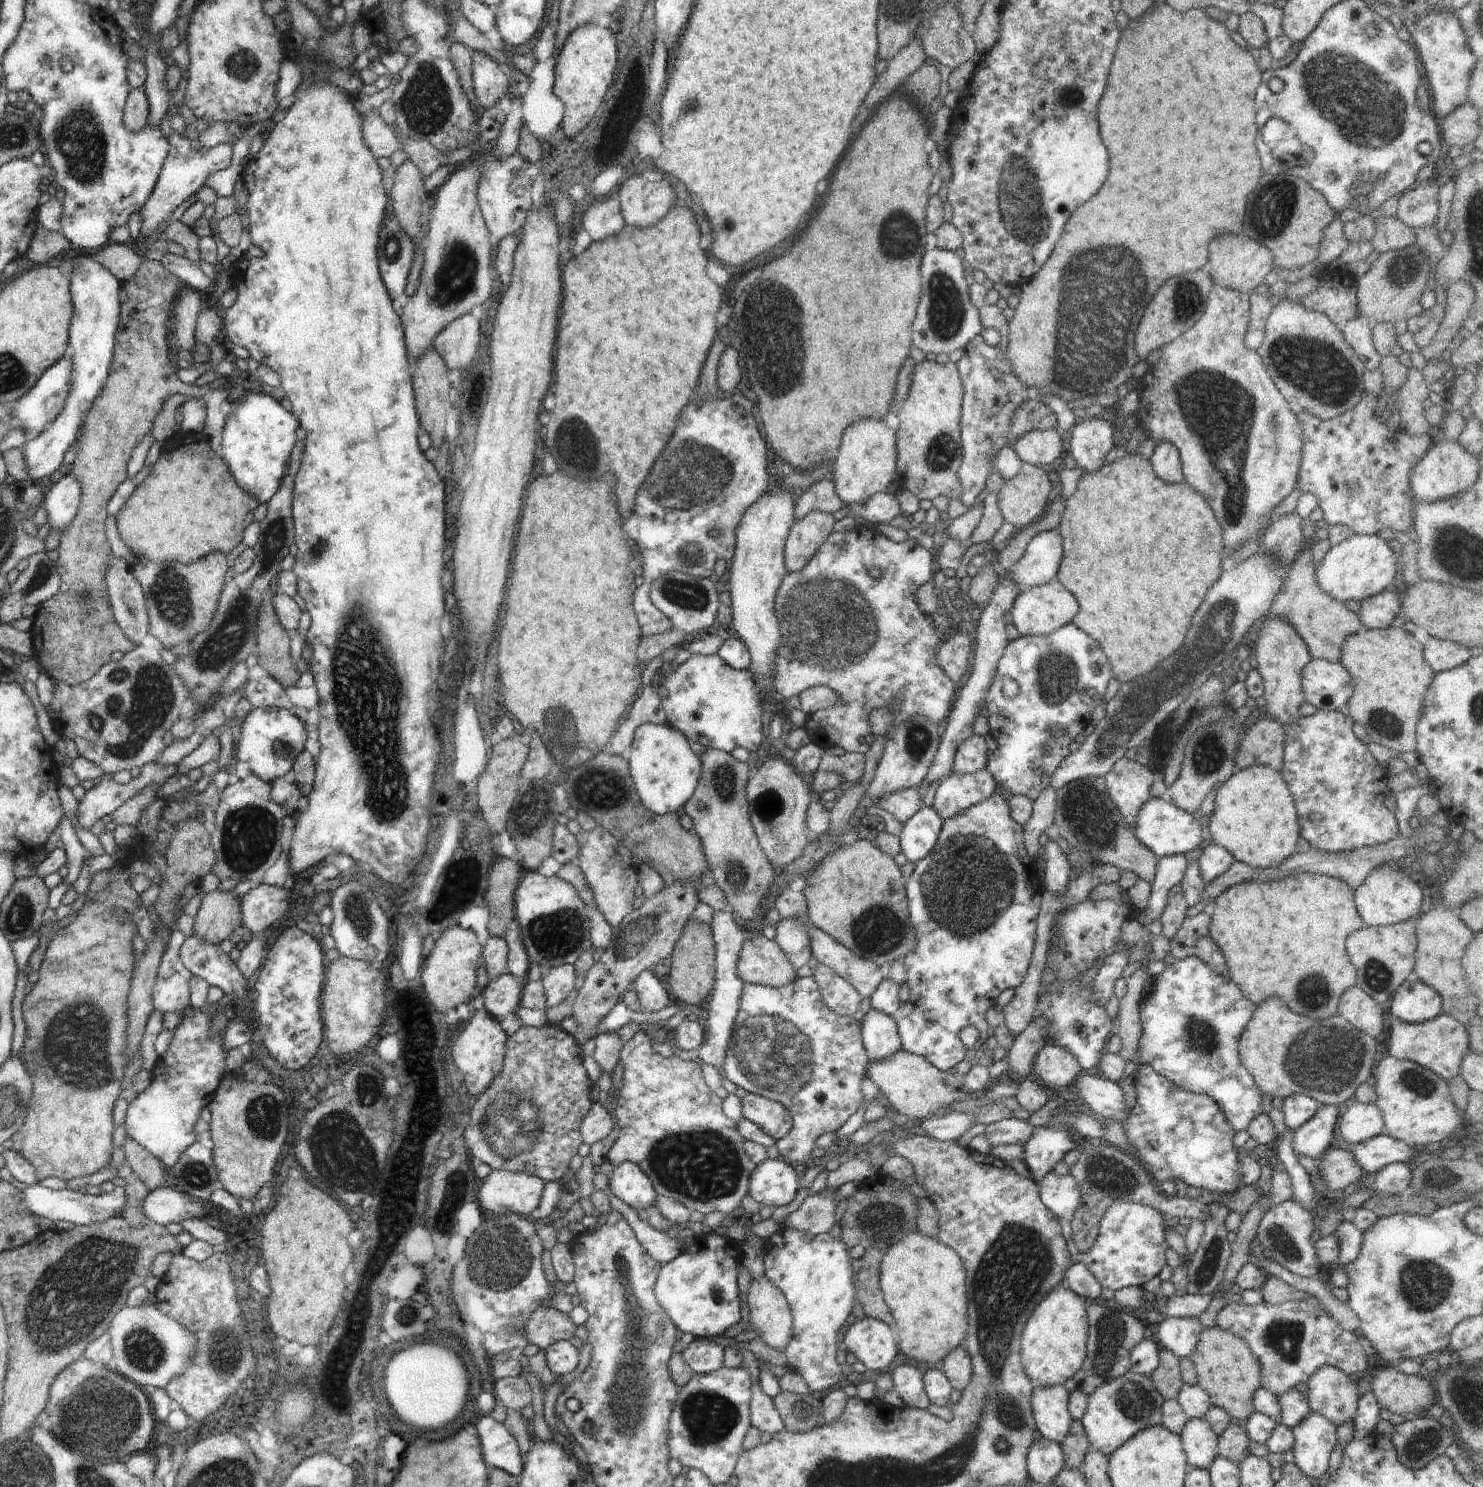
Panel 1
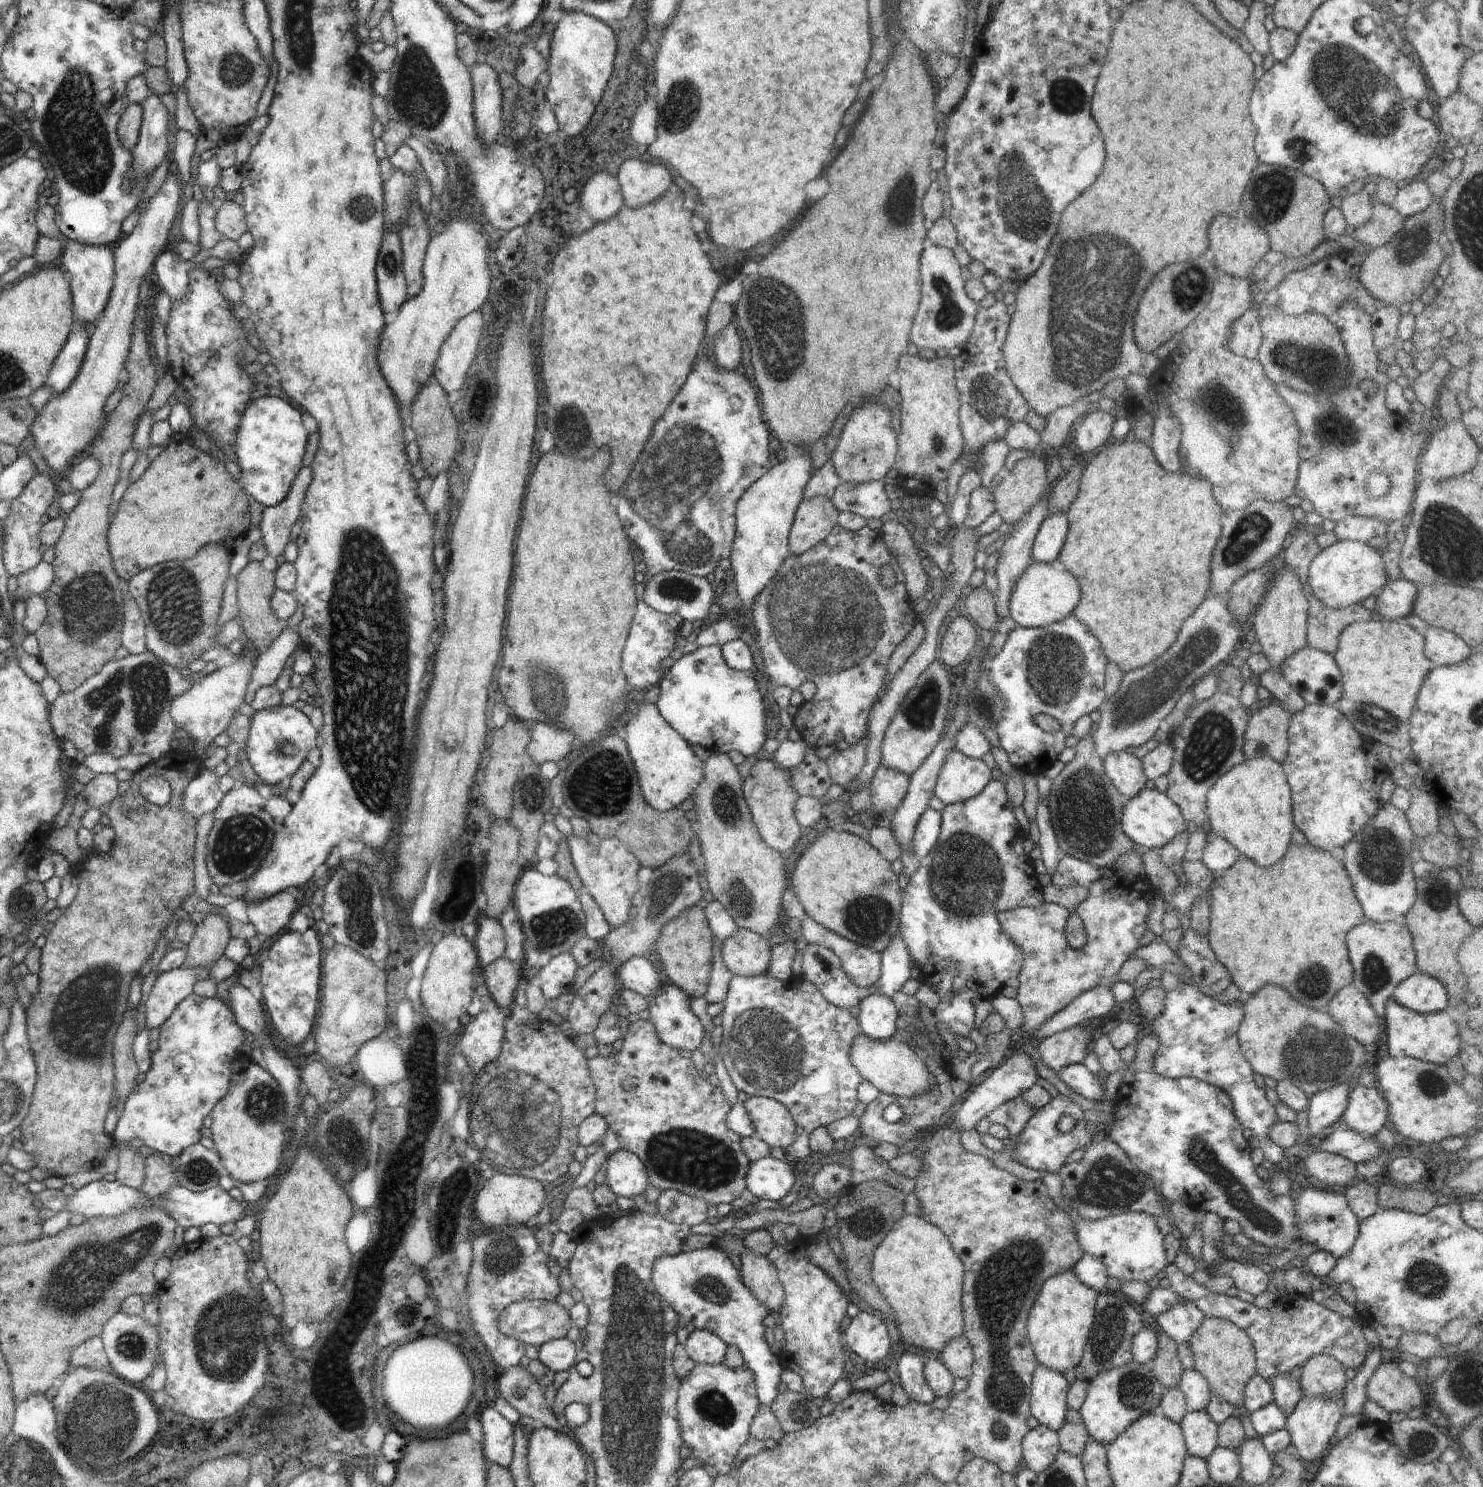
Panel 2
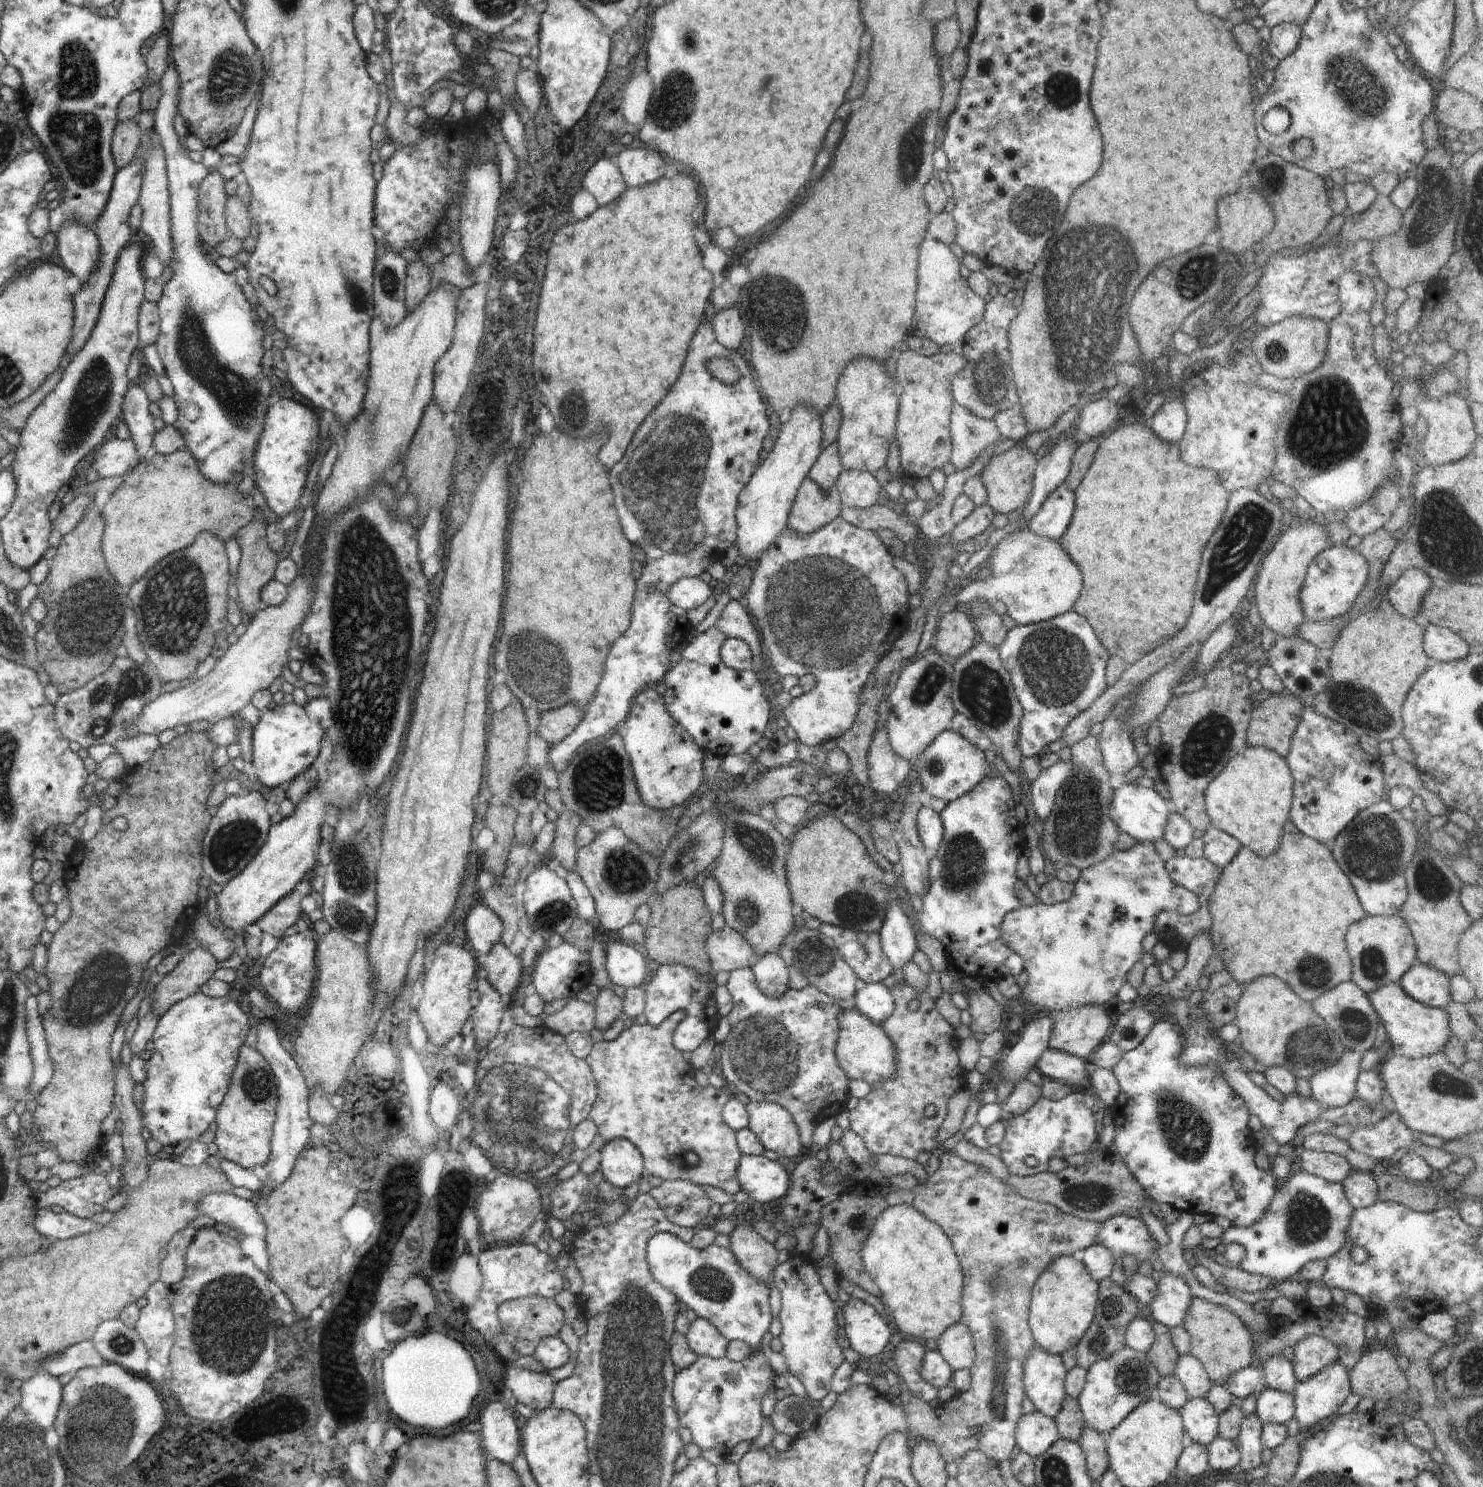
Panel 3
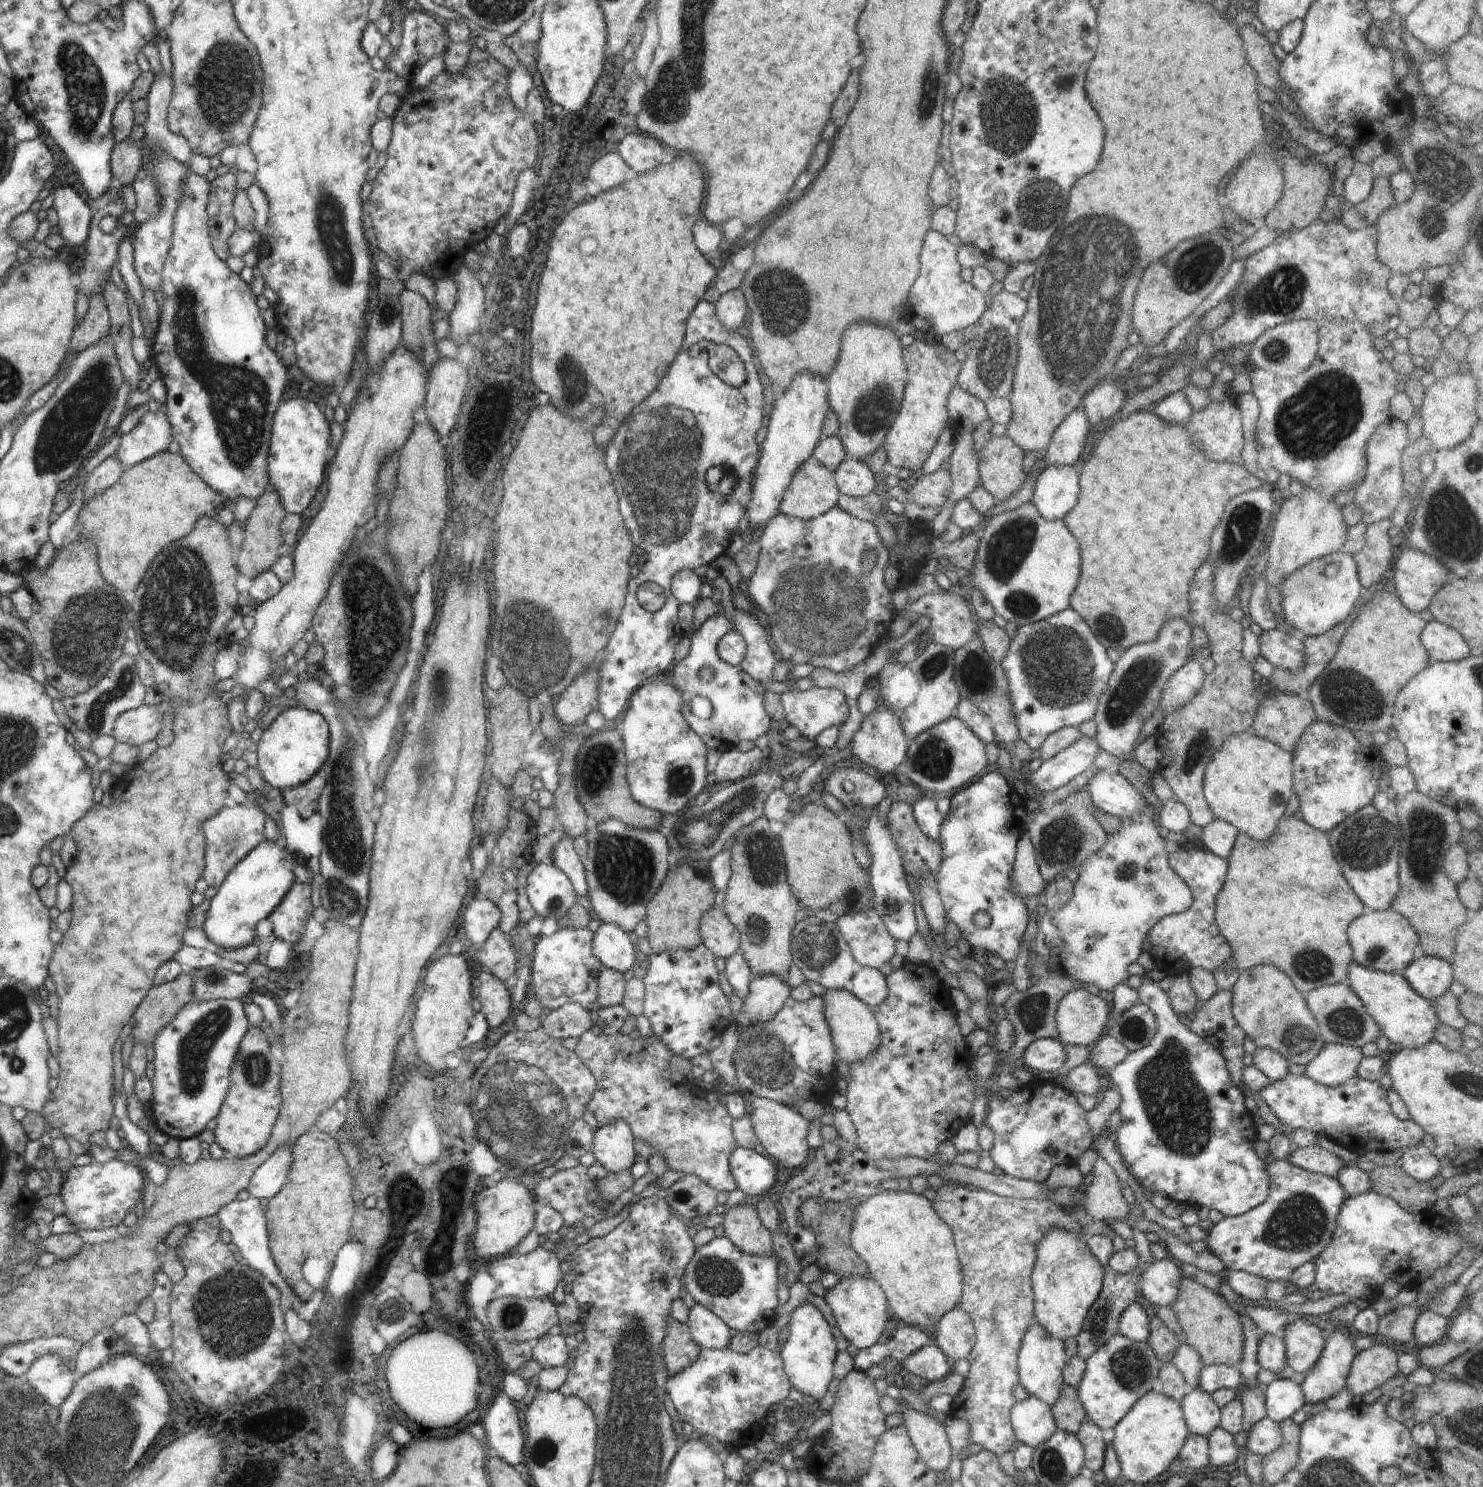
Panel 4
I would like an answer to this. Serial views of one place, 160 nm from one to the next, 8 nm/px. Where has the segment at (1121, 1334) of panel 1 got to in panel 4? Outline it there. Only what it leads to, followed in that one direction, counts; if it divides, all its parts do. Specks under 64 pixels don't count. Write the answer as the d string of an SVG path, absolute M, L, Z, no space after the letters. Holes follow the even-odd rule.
M1140 1259L1138 1268L1132 1270L1132 1272L1116 1274L1116 1272L1109 1269L1104 1272L1103 1286L1101 1287L1100 1295L1092 1304L1090 1310L1088 1310L1082 1330L1080 1330L1080 1334L1076 1336L1076 1344L1078 1344L1076 1350L1078 1350L1078 1356L1084 1361L1092 1357L1092 1354L1094 1354L1096 1350L1099 1350L1100 1346L1104 1346L1110 1338L1114 1338L1114 1336L1119 1333L1120 1316L1122 1316L1122 1312L1124 1312L1128 1306L1137 1303L1137 1295L1140 1294L1138 1283L1143 1267L1146 1267L1146 1265Z

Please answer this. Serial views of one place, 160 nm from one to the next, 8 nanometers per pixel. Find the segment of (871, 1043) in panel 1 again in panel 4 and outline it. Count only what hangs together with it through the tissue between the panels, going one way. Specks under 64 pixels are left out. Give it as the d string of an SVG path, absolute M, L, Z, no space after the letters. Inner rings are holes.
M862 967L852 978L851 994L868 1007L880 1006L888 998L886 978L876 968Z

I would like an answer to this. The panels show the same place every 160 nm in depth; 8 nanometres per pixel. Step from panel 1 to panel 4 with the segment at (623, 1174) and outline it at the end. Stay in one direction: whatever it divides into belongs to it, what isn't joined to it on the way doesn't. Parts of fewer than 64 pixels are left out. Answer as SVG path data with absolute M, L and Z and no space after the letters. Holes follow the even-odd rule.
M610 1122L594 1131L590 1153L609 1173L628 1172L636 1162L634 1140L624 1122Z

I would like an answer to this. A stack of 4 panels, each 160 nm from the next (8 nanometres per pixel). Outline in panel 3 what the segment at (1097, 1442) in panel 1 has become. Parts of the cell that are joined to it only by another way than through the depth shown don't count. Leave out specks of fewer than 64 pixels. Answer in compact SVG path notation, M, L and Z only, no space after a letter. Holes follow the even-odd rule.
M1128 1345L1108 1355L1108 1358L1093 1362L1092 1366L1088 1367L1084 1388L1077 1398L1087 1426L1100 1434L1112 1432L1140 1403L1157 1398L1157 1384L1161 1378L1158 1369L1148 1360L1147 1353L1134 1350Z

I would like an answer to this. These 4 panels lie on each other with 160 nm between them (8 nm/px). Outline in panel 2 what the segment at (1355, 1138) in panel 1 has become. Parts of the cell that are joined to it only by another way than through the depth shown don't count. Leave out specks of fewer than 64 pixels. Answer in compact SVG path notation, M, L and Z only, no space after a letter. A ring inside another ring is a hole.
M1353 1083L1342 1119L1353 1131L1364 1136L1375 1136L1383 1126L1389 1124L1387 1100L1374 1087Z

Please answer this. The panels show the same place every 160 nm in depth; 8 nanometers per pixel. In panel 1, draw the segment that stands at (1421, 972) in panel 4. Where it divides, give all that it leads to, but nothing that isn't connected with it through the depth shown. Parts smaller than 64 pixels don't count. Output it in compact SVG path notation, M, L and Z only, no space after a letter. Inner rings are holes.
M1420 979L1404 981L1393 997L1391 1014L1406 1024L1422 1024L1443 1014L1440 996Z

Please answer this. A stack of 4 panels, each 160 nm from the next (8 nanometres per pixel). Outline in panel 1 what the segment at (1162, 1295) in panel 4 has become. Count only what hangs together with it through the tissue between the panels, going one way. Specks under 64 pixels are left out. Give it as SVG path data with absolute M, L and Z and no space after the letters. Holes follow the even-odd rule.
M1169 1317L1158 1323L1156 1336L1164 1349L1170 1350L1174 1356L1191 1358L1203 1329L1197 1318Z

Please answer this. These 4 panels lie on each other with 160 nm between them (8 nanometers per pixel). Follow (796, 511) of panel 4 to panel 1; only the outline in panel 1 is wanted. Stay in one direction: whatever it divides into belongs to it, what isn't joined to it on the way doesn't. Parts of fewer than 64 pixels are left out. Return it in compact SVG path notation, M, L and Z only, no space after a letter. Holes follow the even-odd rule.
M812 511L804 518L795 520L785 542L787 572L800 572L820 546L833 533L835 518L826 512Z

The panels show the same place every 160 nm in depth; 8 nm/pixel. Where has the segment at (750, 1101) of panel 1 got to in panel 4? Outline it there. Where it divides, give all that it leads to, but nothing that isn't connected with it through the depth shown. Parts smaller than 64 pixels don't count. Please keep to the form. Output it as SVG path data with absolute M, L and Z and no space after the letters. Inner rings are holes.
M753 1097L752 1110L748 1115L753 1124L759 1143L766 1149L772 1160L778 1165L789 1168L799 1168L808 1156L809 1146L806 1137L809 1134L810 1123L796 1110L769 1099Z

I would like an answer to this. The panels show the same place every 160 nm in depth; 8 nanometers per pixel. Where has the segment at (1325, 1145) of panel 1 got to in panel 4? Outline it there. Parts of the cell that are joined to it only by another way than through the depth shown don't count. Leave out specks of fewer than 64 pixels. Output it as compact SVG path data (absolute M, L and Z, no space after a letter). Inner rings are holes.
M1326 1043L1312 1062L1305 1066L1305 1075L1316 1084L1336 1088L1357 1075L1363 1053L1334 1043Z

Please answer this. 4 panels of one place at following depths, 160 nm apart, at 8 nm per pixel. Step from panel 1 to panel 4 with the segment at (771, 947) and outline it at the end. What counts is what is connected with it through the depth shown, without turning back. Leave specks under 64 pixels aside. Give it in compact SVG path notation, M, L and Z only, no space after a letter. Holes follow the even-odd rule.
M722 904L714 905L700 920L700 937L702 943L714 958L720 957L728 960L740 950L740 934L728 922Z

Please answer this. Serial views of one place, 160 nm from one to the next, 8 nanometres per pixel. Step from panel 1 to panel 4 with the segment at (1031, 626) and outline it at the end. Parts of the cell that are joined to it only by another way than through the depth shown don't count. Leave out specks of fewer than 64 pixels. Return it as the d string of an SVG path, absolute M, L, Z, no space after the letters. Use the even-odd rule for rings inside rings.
M1032 502L1006 510L990 518L988 526L979 533L979 546L972 576L967 586L980 590L995 614L1013 622L1017 627L1032 624L1070 609L1070 596L1076 590L1080 576L1080 550L1076 538L1060 520L1044 520Z

